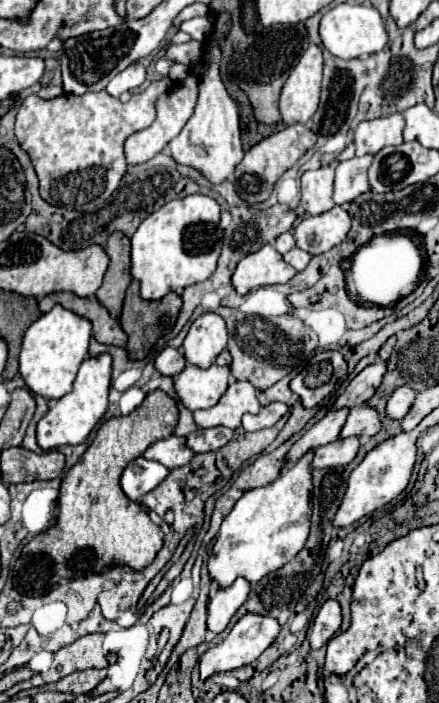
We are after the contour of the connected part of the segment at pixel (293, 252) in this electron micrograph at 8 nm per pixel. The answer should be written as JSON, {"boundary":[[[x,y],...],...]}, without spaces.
{"boundary":[[[294,247],[294,249],[290,249],[290,251],[284,255],[284,261],[286,261],[286,263],[290,263],[296,271],[302,271],[302,269],[308,265],[310,257],[312,257],[310,253],[306,253],[306,251],[302,251],[302,249]]]}

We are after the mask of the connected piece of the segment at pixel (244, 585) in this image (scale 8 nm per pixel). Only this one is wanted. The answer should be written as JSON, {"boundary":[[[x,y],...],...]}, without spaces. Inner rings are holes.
{"boundary":[[[238,577],[230,587],[218,589],[214,597],[208,601],[208,629],[212,633],[222,633],[232,615],[238,611],[238,607],[246,601],[250,593],[250,583],[242,577]]]}

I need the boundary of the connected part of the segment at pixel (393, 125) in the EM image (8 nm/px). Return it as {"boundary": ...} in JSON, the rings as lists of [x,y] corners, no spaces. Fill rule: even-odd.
{"boundary":[[[394,113],[388,117],[378,117],[372,121],[362,121],[356,127],[356,155],[366,155],[366,153],[378,153],[386,145],[400,145],[402,143],[402,129],[404,129],[404,119],[402,113]]]}

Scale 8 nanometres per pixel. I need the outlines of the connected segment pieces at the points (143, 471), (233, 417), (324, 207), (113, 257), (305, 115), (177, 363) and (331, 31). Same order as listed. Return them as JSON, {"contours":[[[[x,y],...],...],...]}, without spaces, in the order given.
{"contours":[[[[138,457],[130,461],[128,467],[124,469],[120,485],[128,499],[140,503],[148,491],[152,491],[164,481],[166,475],[168,475],[168,469],[162,467],[162,463],[154,463],[144,457]]],[[[232,381],[220,401],[210,409],[194,411],[194,421],[200,429],[208,427],[230,427],[236,429],[244,413],[258,413],[262,405],[256,399],[256,389],[246,381]]],[[[338,161],[320,167],[316,171],[306,171],[302,175],[302,199],[300,207],[308,215],[320,215],[324,211],[330,211],[336,203],[332,201],[332,183],[334,183],[334,171]]],[[[114,231],[108,237],[106,251],[110,257],[110,265],[108,265],[106,275],[104,275],[102,287],[96,291],[96,297],[108,309],[108,313],[118,319],[120,311],[122,311],[126,287],[132,281],[132,275],[130,275],[130,239],[126,235],[122,235],[122,231]]],[[[310,45],[290,71],[280,95],[280,113],[284,123],[306,123],[318,109],[322,83],[322,51]]],[[[166,347],[166,349],[156,357],[156,369],[158,369],[162,375],[174,377],[174,375],[178,375],[184,367],[186,367],[186,359],[184,359],[184,355],[182,355],[178,349]]],[[[342,3],[324,13],[320,21],[320,37],[324,47],[340,59],[356,59],[364,55],[372,55],[382,51],[388,45],[388,33],[384,29],[384,21],[380,13],[372,5],[352,5]]]]}

